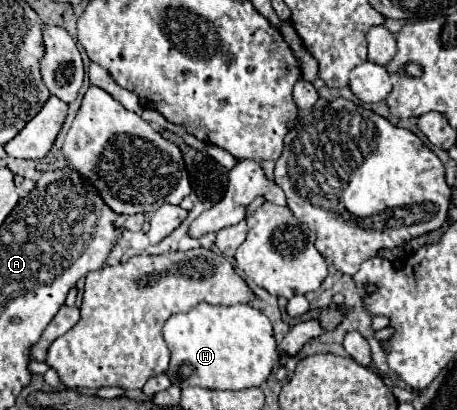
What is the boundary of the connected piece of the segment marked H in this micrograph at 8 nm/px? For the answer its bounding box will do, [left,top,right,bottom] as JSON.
[162,302,280,390]

